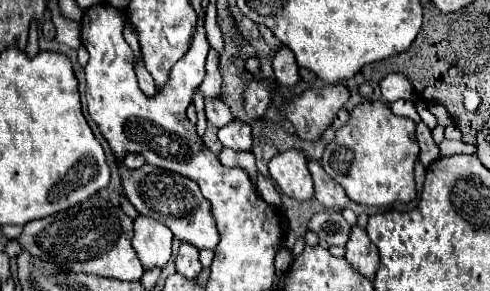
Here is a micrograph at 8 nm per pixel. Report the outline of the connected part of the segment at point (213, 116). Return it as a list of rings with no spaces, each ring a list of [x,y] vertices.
[[[205,98],[205,114],[207,114],[207,120],[217,128],[223,128],[237,120],[225,102],[219,102],[215,98]]]

